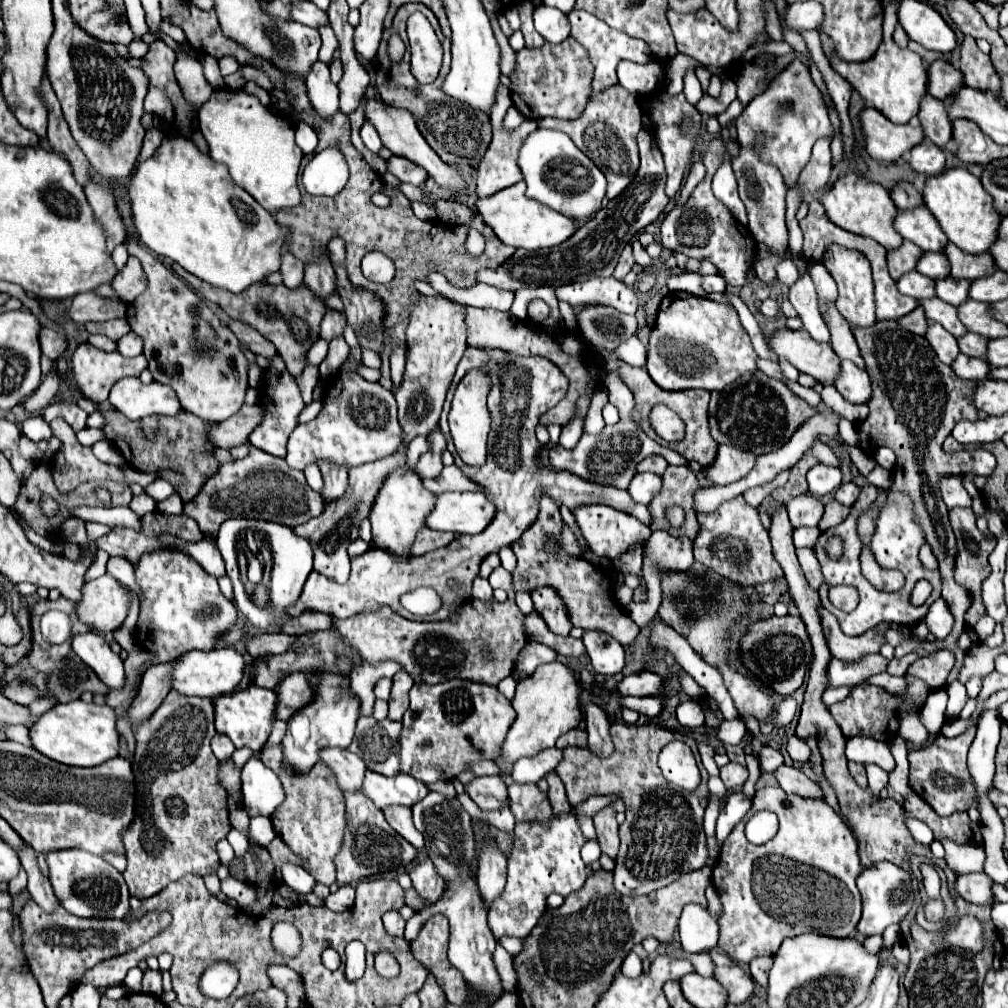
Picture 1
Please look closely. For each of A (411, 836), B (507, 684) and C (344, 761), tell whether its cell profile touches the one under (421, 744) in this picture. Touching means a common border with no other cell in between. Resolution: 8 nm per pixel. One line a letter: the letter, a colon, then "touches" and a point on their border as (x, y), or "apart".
A: apart
B: touches (502, 694)
C: apart

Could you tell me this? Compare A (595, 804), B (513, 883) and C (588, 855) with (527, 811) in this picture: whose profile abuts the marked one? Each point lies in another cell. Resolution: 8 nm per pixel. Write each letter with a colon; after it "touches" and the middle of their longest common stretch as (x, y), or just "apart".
A: apart
B: touches (537, 820)
C: apart

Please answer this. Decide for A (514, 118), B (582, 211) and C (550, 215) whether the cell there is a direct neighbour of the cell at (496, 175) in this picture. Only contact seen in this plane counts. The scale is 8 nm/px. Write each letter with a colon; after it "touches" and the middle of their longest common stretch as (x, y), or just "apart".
A: touches (505, 129)
B: touches (517, 154)
C: touches (500, 190)

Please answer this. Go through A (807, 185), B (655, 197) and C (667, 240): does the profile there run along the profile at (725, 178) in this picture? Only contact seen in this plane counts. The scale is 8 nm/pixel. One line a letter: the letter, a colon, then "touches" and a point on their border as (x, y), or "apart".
A: apart
B: apart
C: touches (723, 202)

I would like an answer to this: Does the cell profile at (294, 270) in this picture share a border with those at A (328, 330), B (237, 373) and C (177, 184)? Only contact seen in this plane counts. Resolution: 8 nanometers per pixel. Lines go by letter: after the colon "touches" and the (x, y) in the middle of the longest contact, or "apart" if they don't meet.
A: apart
B: apart
C: touches (280, 260)

